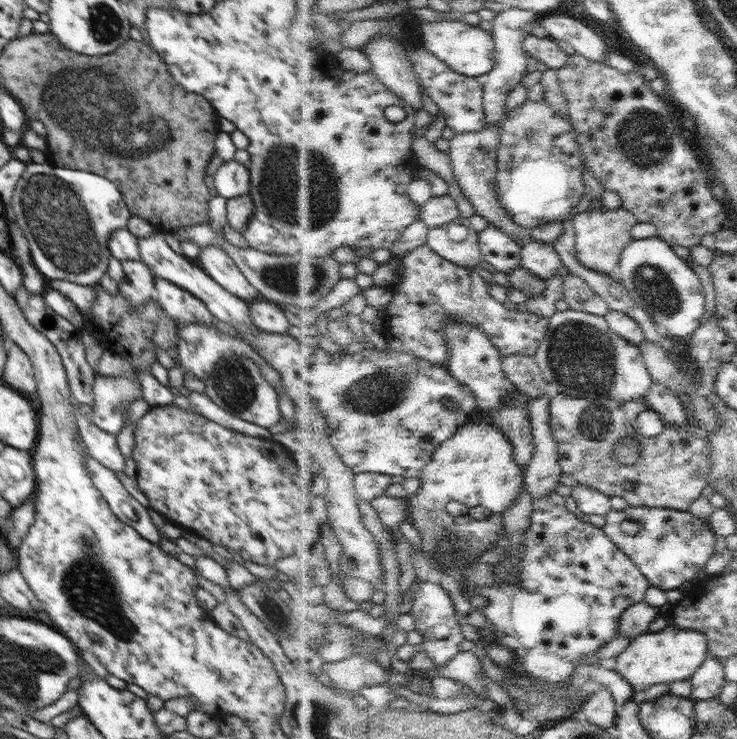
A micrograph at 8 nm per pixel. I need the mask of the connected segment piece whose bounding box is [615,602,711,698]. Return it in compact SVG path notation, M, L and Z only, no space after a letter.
M667 602L661 607L662 613L672 612L667 627L657 633L648 632L632 639L626 650L618 656L616 671L622 674L641 698L646 689L654 684L672 684L678 680L691 679L702 668L711 654L708 635L694 629L684 629L676 625L673 614L676 604Z

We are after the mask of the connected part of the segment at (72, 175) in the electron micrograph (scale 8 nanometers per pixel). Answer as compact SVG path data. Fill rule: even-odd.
M28 162L26 170L14 188L12 208L21 236L27 239L34 266L51 280L69 280L82 286L97 284L110 268L112 256L108 248L110 234L127 228L131 212L124 203L122 193L115 183L102 175L80 172L69 167L50 166L49 163Z

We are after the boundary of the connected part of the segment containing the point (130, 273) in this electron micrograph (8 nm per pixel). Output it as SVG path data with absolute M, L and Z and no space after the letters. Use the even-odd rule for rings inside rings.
M122 260L122 276L118 282L118 290L130 308L140 308L140 304L148 304L154 296L154 278L152 271L141 260Z

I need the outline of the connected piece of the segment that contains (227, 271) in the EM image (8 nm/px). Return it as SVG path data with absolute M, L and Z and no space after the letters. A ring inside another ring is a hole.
M217 244L201 247L198 257L202 264L201 269L234 296L245 300L247 304L262 299L230 255Z

